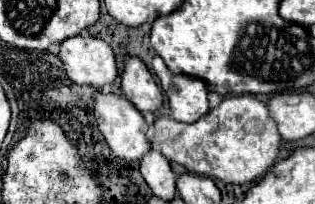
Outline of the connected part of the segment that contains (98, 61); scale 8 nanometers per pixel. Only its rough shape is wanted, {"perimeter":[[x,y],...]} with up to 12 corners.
{"perimeter":[[86,33],[58,57],[78,85],[102,89],[118,75],[110,45]]}

